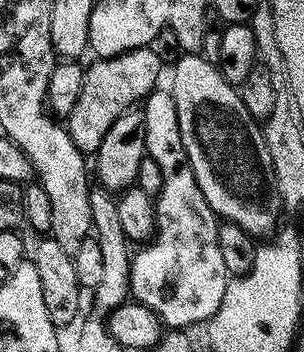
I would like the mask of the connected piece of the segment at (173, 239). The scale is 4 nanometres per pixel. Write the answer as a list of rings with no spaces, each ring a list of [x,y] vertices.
[[[159,92],[157,94],[158,101],[150,99],[145,102],[142,118],[144,119],[144,127],[146,128],[146,151],[152,160],[160,165],[160,172],[163,176],[162,193],[156,198],[156,212],[158,215],[158,232],[156,236],[145,247],[133,254],[130,262],[130,291],[133,300],[139,305],[148,307],[151,311],[161,319],[163,326],[170,331],[190,331],[193,325],[205,326],[216,315],[216,311],[220,311],[220,303],[224,303],[224,295],[228,291],[232,280],[228,267],[224,267],[224,259],[220,252],[220,231],[218,230],[220,218],[212,211],[212,207],[208,207],[208,199],[204,199],[204,191],[200,191],[200,183],[196,183],[196,173],[193,171],[194,163],[189,161],[188,151],[184,147],[184,139],[180,135],[180,111],[176,111],[176,99],[173,92]]]

